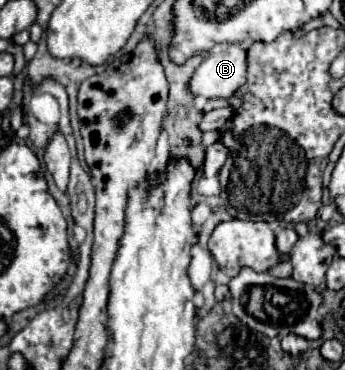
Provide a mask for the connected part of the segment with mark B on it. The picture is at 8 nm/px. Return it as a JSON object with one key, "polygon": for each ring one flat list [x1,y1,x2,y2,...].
{"polygon":[[241,44,215,46,191,78,191,92,205,98,229,98,247,82,247,50]]}

